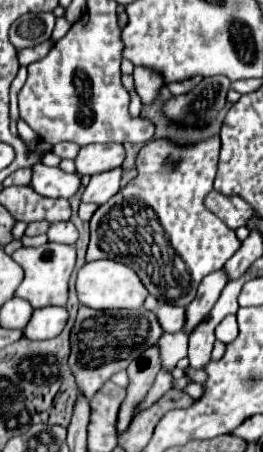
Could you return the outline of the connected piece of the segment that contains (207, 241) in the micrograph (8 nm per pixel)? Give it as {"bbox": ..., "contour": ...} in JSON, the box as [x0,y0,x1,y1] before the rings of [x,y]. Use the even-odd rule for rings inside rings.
{"bbox":[86,137,240,305],"contour":[[[212,137],[208,141],[202,141],[202,143],[196,143],[196,145],[190,145],[190,147],[178,147],[178,145],[172,145],[170,141],[166,139],[156,139],[152,143],[148,143],[140,153],[138,153],[138,159],[136,159],[136,165],[138,165],[138,175],[136,179],[132,179],[126,187],[122,187],[108,203],[104,203],[102,207],[98,207],[98,211],[94,213],[94,217],[90,219],[90,245],[88,245],[88,253],[86,253],[86,261],[96,261],[96,259],[112,259],[112,261],[122,261],[124,265],[130,265],[130,269],[136,271],[136,275],[140,277],[140,281],[146,285],[148,293],[154,295],[158,299],[158,303],[168,303],[168,305],[188,305],[194,297],[196,297],[196,289],[200,285],[200,281],[216,271],[216,269],[222,269],[224,263],[238,251],[240,247],[240,241],[236,237],[236,233],[226,227],[214,213],[210,213],[206,207],[204,207],[204,197],[212,191],[212,183],[214,183],[214,177],[216,177],[216,165],[218,165],[218,153],[220,153],[220,139],[218,137]]]}

